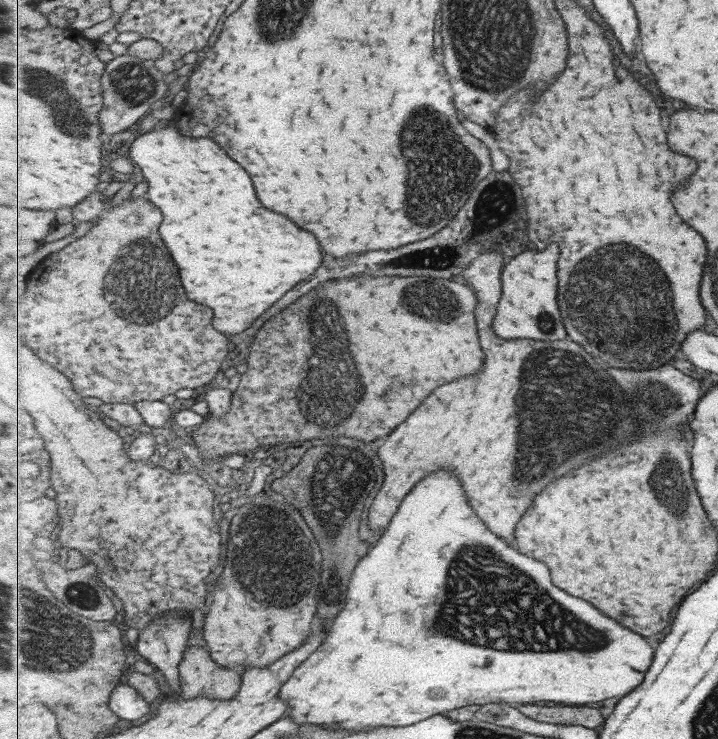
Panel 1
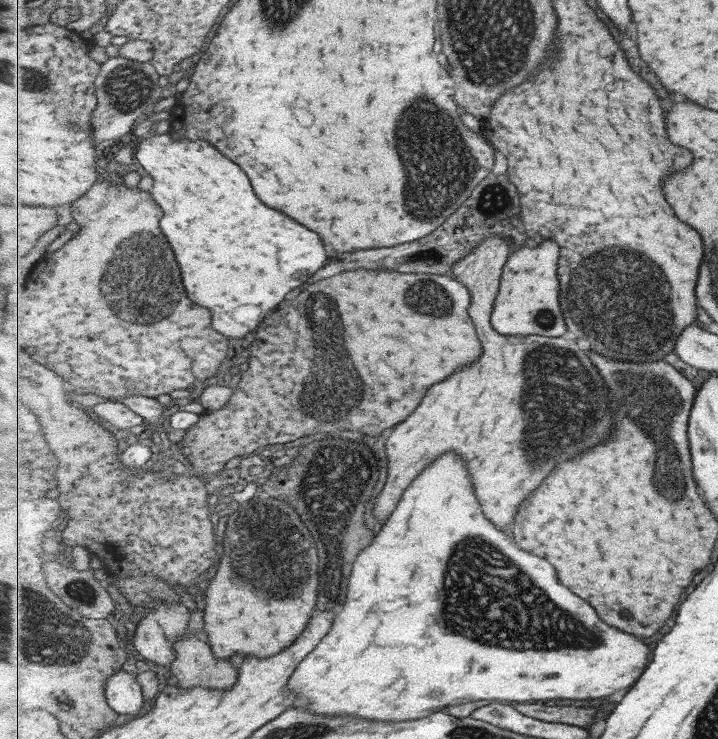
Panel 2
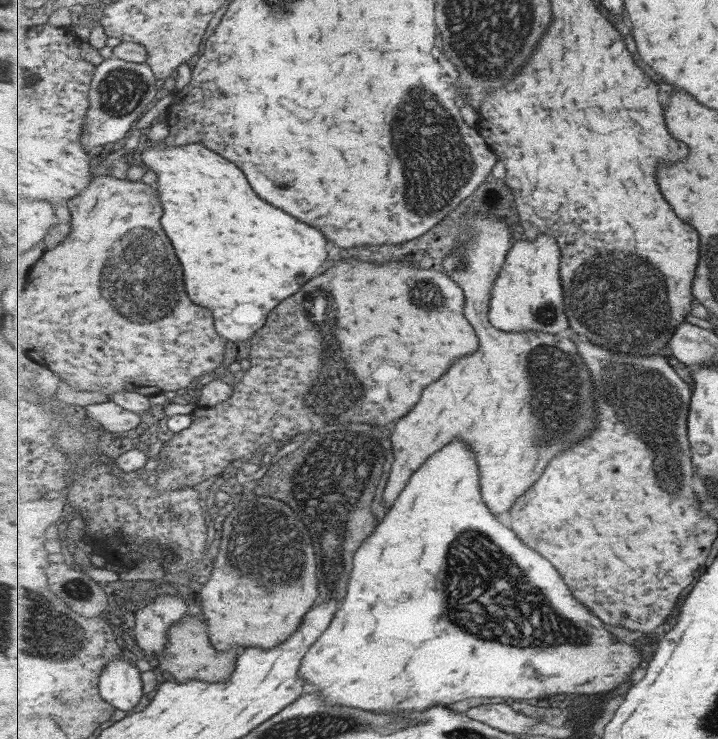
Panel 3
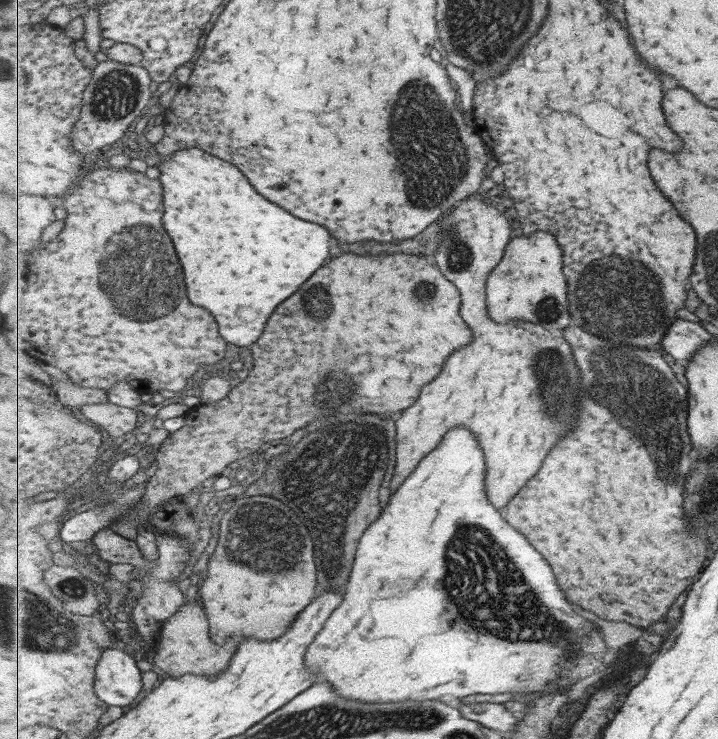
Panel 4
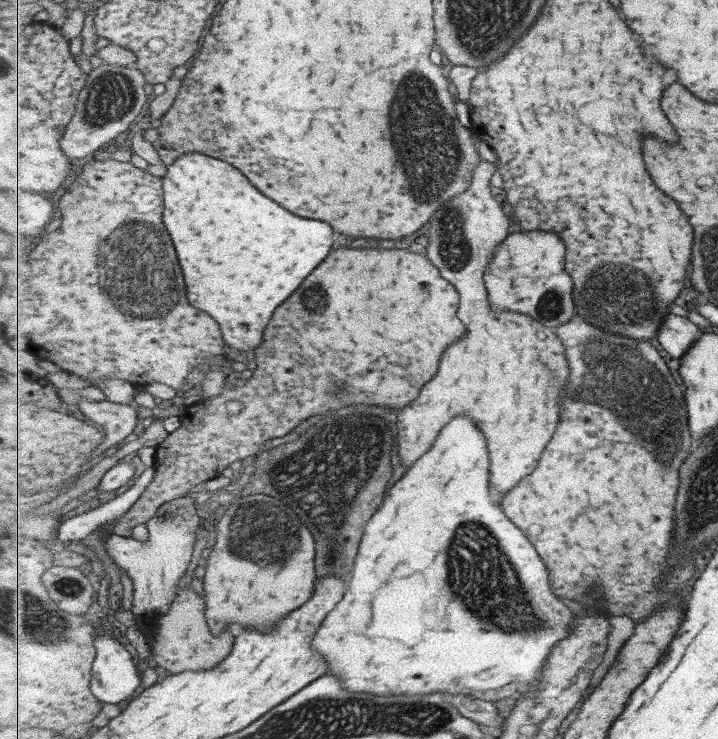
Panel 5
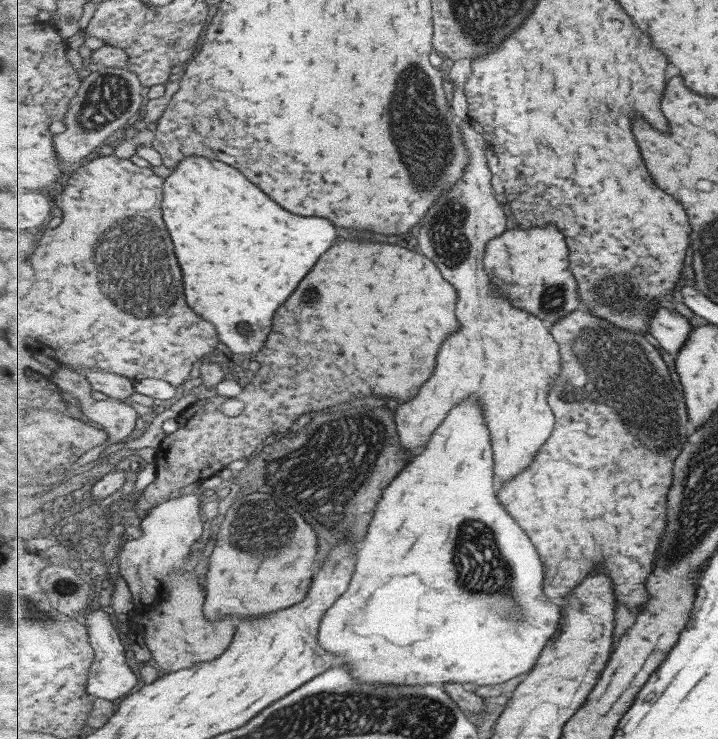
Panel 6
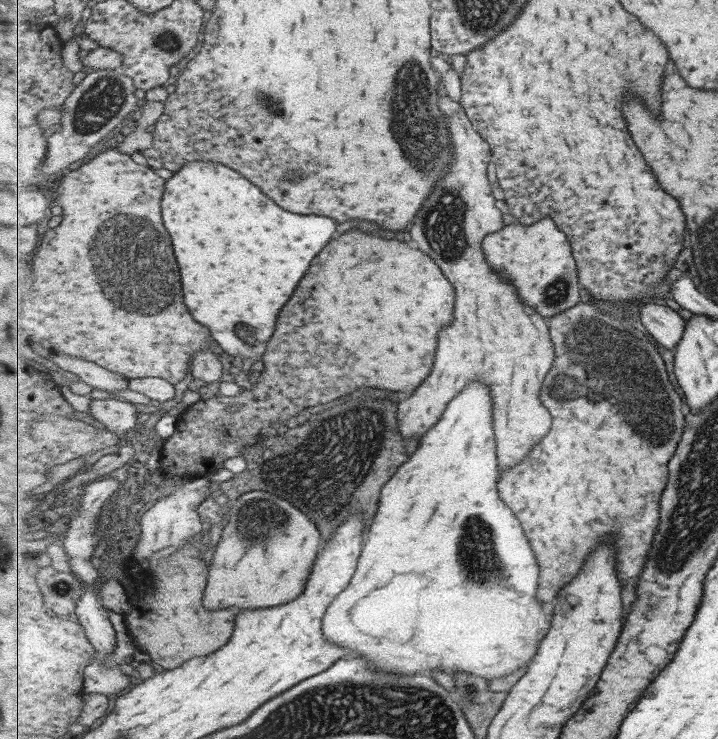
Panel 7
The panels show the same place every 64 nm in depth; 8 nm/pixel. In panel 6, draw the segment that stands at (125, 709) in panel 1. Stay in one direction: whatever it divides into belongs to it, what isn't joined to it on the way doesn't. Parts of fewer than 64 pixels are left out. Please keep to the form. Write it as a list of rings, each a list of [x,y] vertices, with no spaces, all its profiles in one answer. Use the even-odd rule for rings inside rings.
[[[89,604],[82,617],[88,620],[90,642],[96,652],[95,664],[92,664],[90,669],[90,682],[87,690],[96,698],[105,698],[105,700],[113,700],[113,702],[121,701],[125,696],[129,696],[139,684],[137,674],[133,672],[133,668],[127,662],[126,648],[105,612],[96,610],[92,604]]]

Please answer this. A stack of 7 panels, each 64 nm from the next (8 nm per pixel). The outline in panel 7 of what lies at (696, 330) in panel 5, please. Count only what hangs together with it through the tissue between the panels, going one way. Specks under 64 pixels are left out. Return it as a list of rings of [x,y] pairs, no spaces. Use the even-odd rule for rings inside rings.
[[[651,301],[642,303],[638,307],[641,324],[647,327],[651,336],[669,350],[677,348],[687,328],[686,314]]]

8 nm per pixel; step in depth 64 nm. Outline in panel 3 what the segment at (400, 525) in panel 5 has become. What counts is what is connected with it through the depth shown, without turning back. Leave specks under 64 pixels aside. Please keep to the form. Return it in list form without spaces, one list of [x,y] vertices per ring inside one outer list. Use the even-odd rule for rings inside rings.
[[[461,442],[457,444],[451,444],[451,448],[445,448],[443,452],[439,452],[439,456],[433,456],[431,460],[427,460],[427,464],[423,464],[423,468],[419,472],[415,472],[415,476],[411,478],[411,484],[407,484],[407,488],[403,490],[403,496],[399,496],[399,504],[395,504],[395,508],[389,510],[389,514],[385,516],[385,520],[377,526],[375,530],[375,536],[371,536],[367,540],[367,544],[363,544],[363,548],[357,552],[355,556],[355,568],[353,568],[353,576],[351,576],[351,584],[349,584],[349,594],[345,598],[347,602],[343,604],[343,610],[339,610],[335,614],[335,620],[331,622],[331,628],[327,630],[327,636],[323,636],[323,640],[319,640],[319,644],[315,644],[315,648],[311,648],[311,652],[307,654],[307,660],[303,659],[303,668],[299,670],[299,676],[309,682],[311,686],[317,688],[317,692],[323,696],[323,700],[329,704],[329,706],[349,706],[349,708],[363,708],[363,710],[377,710],[377,714],[385,712],[387,714],[393,714],[393,712],[399,712],[399,710],[417,710],[417,712],[423,712],[425,708],[433,708],[433,706],[447,706],[452,705],[456,702],[467,700],[467,698],[507,698],[509,701],[512,700],[527,700],[527,698],[547,698],[547,696],[567,696],[567,694],[581,694],[581,696],[589,696],[589,694],[607,694],[607,692],[613,692],[615,688],[619,688],[621,684],[629,682],[631,676],[635,674],[635,669],[641,668],[641,662],[643,662],[643,649],[633,646],[633,644],[625,644],[621,642],[613,632],[609,632],[603,624],[601,618],[597,618],[585,604],[581,604],[573,592],[569,590],[569,586],[563,582],[561,574],[557,572],[557,568],[547,560],[543,558],[541,554],[533,552],[531,548],[527,548],[513,530],[509,530],[507,526],[503,526],[495,516],[491,516],[491,510],[487,508],[487,504],[483,502],[483,496],[481,496],[481,486],[479,486],[479,466],[475,462],[475,454]]]

